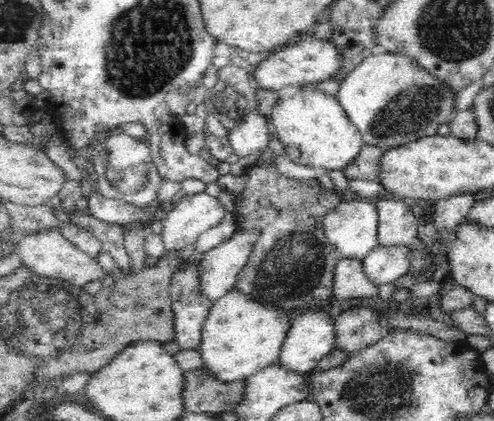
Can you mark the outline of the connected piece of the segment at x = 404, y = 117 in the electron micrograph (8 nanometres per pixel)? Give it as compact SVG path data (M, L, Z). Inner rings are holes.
M382 50L365 58L342 80L336 97L346 107L363 141L382 149L438 134L438 128L449 124L458 111L456 89L414 55L402 51Z

